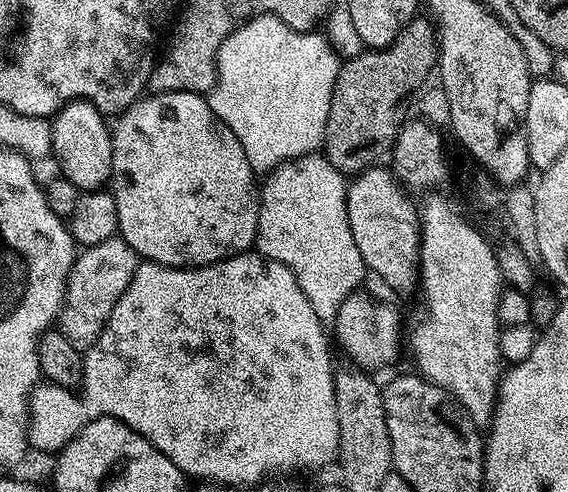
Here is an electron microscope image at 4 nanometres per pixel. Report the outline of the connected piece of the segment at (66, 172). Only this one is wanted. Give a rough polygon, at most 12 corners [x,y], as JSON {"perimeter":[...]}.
{"perimeter":[[91,102],[50,122],[61,177],[79,192],[111,181],[112,130]]}

